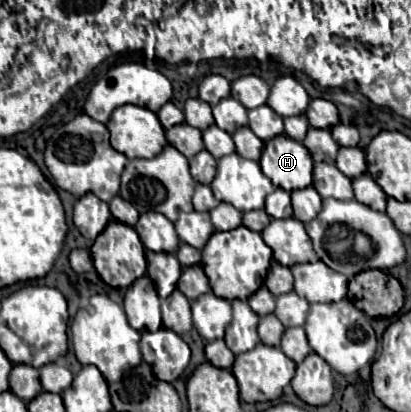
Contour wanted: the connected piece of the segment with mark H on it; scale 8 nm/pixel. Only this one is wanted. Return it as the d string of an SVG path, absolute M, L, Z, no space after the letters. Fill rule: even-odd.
M277 135L269 141L265 141L263 155L259 159L263 173L271 179L275 187L283 187L285 191L295 191L295 189L305 189L313 183L313 159L307 147L287 135Z

